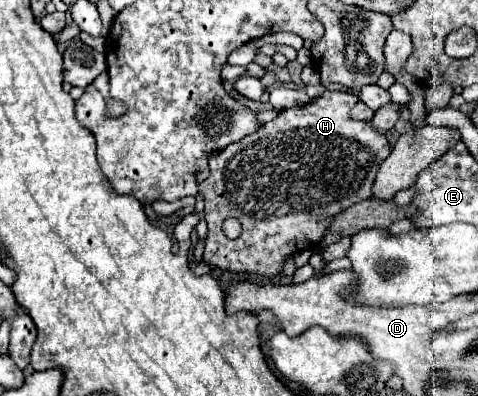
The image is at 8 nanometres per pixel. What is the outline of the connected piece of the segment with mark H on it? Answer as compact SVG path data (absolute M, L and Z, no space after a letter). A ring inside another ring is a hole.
M326 90L312 104L282 110L278 118L258 128L254 134L208 158L210 176L200 184L200 194L204 196L204 220L208 222L204 248L206 264L230 272L274 278L282 270L284 258L314 246L340 210L370 198L378 166L388 156L388 140L384 134L378 134L368 120L350 118L350 110L356 102L356 94ZM226 218L238 218L242 224L242 234L236 240L228 240L222 232L222 222Z

